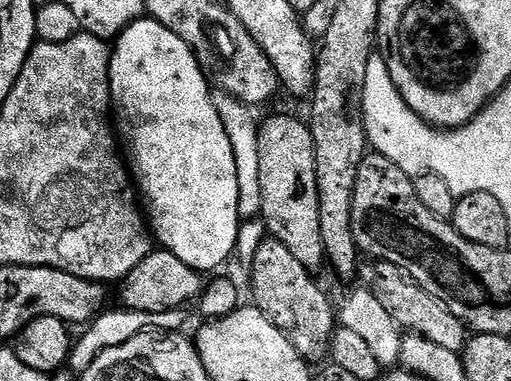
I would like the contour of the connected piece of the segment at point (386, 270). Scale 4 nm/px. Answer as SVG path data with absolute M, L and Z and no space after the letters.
M376 261L374 267L376 267L374 292L378 303L382 303L386 311L390 311L390 319L394 319L394 323L400 326L401 330L411 331L417 337L430 339L430 343L438 343L438 347L446 347L446 351L463 354L470 333L460 320L450 315L450 311L446 311L446 307L442 307L442 303L438 303L434 295L422 291L422 287L408 280L398 267L385 261Z

